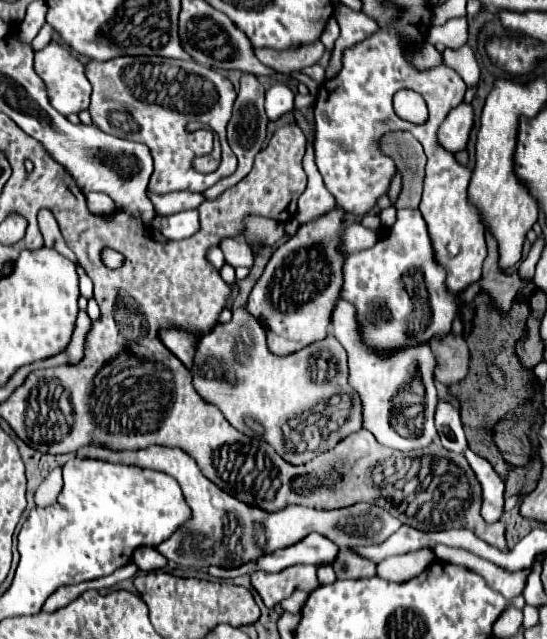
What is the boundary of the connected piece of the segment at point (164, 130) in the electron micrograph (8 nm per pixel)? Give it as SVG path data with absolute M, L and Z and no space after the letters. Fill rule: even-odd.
M126 55L110 61L90 61L86 65L86 77L94 87L90 103L94 125L110 135L140 141L150 147L154 157L154 173L148 185L150 191L170 193L186 189L202 193L236 171L238 159L226 143L226 125L232 115L236 91L220 73L198 65L196 61ZM190 121L208 123L222 141L222 163L214 173L202 175L192 167L192 133L186 131L186 123Z

